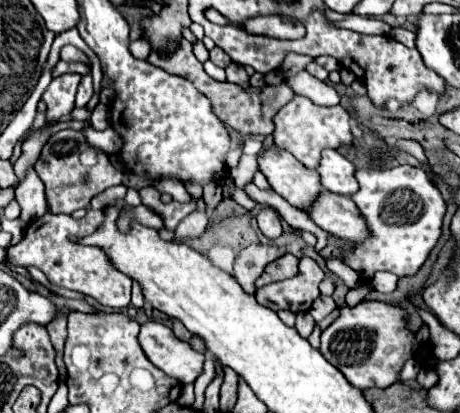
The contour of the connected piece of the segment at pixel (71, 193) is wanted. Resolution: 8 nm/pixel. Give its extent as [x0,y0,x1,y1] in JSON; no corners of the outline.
[35,128,123,214]

